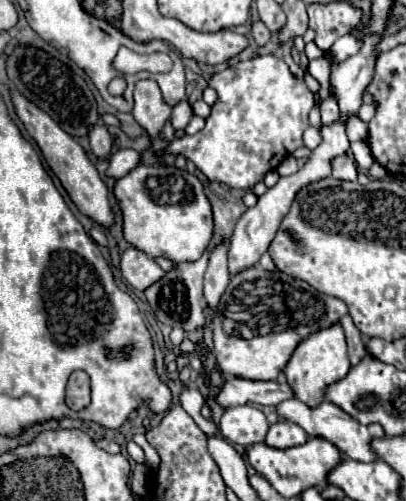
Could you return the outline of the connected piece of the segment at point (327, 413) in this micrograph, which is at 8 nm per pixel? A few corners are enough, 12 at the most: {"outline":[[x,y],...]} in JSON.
{"outline":[[299,399],[277,415],[327,439],[355,461],[377,459],[369,449],[381,425],[353,421],[329,401],[309,407]]}

